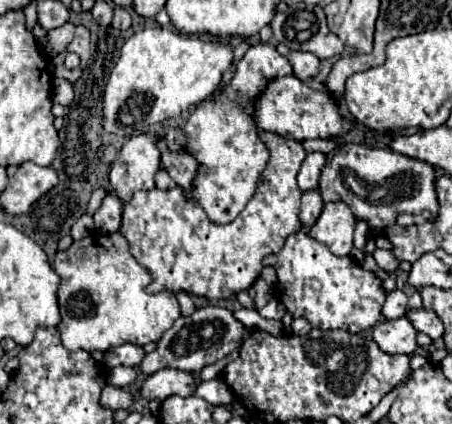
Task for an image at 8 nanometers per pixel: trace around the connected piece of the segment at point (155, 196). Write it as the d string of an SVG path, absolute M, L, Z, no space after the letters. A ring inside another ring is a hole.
M260 131L260 139L266 143L266 147L270 151L270 161L260 177L256 195L246 203L242 213L228 225L210 223L194 199L184 201L180 187L176 187L172 191L158 191L158 189L138 191L132 197L132 201L124 205L120 233L126 237L134 259L142 267L146 267L154 277L154 283L148 285L148 291L156 293L156 291L168 289L172 293L186 291L186 293L194 293L194 295L208 297L208 299L228 299L230 295L248 289L262 271L260 261L270 253L278 253L290 233L300 231L302 225L298 219L298 211L300 211L302 193L296 185L296 173L298 173L302 161L306 159L306 151L300 141L286 139L276 133Z

